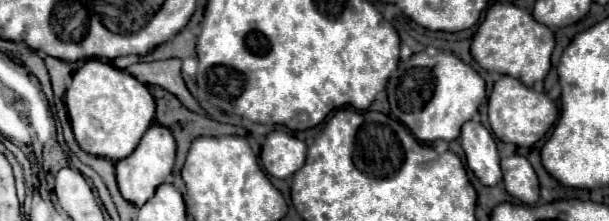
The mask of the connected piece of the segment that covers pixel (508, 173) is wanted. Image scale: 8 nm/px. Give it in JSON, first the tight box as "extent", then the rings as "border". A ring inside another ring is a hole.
{"extent":[500,154,540,204],"border":[[[514,154],[514,156],[502,158],[500,166],[502,166],[504,186],[506,186],[508,194],[522,200],[524,204],[536,204],[540,198],[540,194],[538,194],[540,184],[538,184],[538,176],[536,176],[532,164],[524,156]]]}

